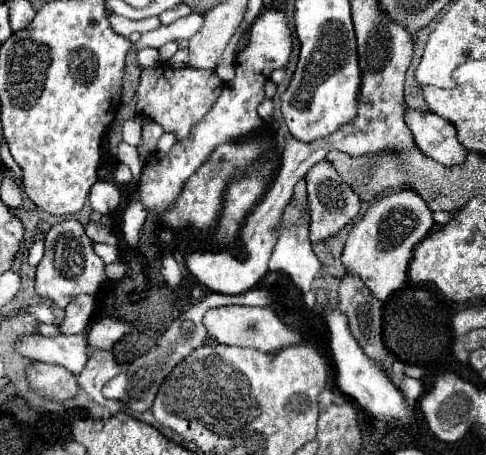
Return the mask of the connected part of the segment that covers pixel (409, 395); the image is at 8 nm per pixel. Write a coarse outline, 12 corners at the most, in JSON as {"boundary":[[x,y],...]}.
{"boundary":[[402,377],[398,387],[412,405],[422,395],[418,379]]}

